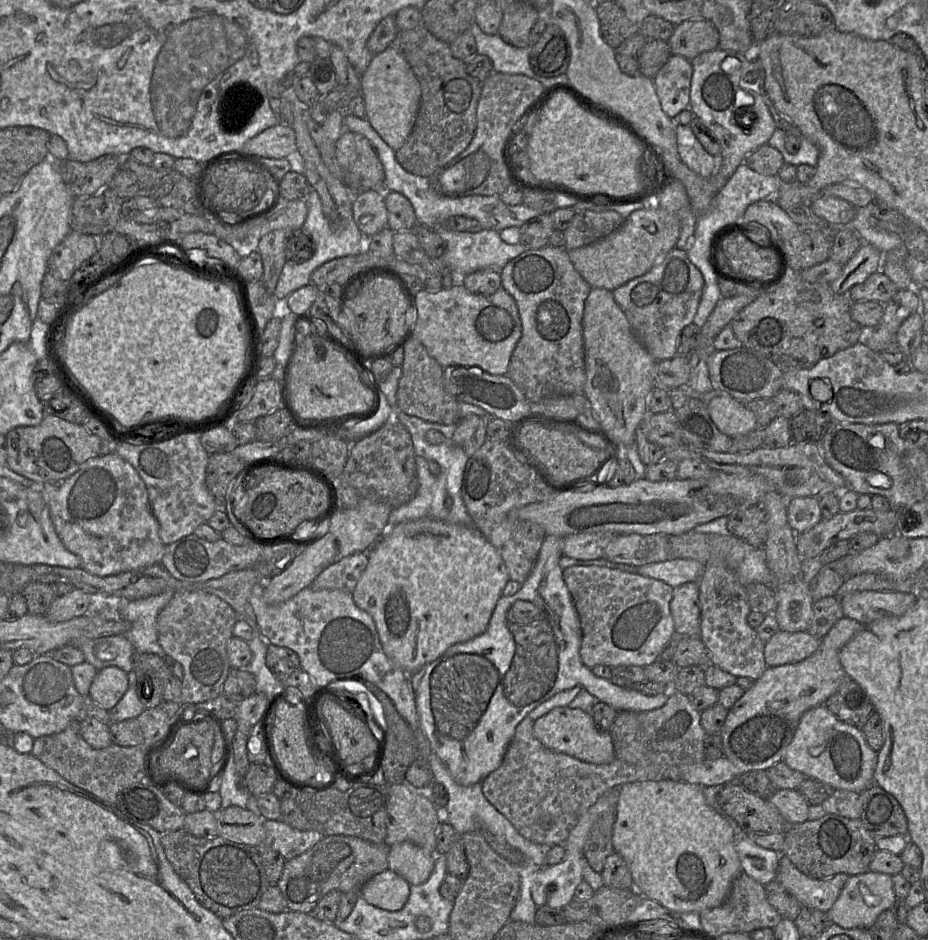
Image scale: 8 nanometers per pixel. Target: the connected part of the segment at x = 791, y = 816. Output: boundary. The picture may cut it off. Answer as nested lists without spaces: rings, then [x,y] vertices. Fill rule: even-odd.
[[[798,789],[777,790],[768,800],[779,810],[789,825],[808,820],[810,804]]]

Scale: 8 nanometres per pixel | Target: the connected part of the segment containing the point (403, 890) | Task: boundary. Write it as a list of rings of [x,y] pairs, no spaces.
[[[387,869],[368,880],[359,889],[358,895],[375,907],[397,912],[406,904],[410,886],[403,877]]]

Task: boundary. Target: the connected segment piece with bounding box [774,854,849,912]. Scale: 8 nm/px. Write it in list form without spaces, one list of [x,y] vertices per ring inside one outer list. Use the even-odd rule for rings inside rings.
[[[780,854],[774,880],[786,888],[802,906],[827,912],[838,898],[849,875],[841,873],[830,878],[812,878],[802,873],[785,855]]]

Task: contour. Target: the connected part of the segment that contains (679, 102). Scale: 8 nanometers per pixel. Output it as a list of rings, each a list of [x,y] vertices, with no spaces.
[[[671,55],[653,78],[661,107],[671,119],[689,109],[692,74],[690,60],[683,56]]]

